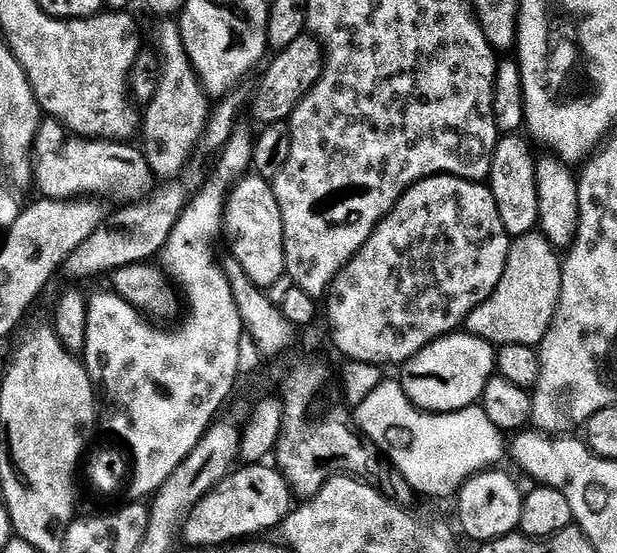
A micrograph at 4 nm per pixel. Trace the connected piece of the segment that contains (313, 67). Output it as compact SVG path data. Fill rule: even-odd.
M305 33L286 45L286 49L275 52L271 56L272 64L265 66L264 80L260 83L260 104L256 107L256 117L262 125L270 123L283 123L291 120L294 109L318 85L318 81L324 75L324 61L326 58L326 47L316 35Z

